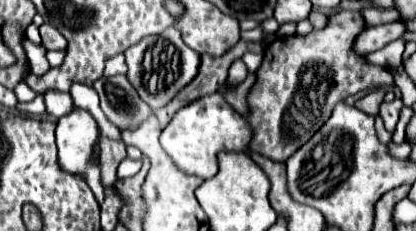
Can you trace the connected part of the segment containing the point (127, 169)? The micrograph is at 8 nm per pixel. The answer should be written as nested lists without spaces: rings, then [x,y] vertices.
[[[125,158],[125,160],[119,164],[119,168],[117,168],[117,178],[131,178],[131,176],[135,176],[139,170],[141,170],[141,160]]]

